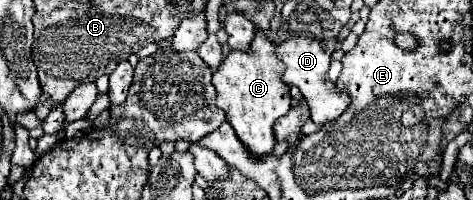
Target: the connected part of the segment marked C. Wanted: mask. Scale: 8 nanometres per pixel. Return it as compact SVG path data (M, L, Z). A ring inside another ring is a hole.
M262 30L256 32L256 38L250 46L250 52L230 52L212 76L212 84L216 86L216 106L224 110L226 120L234 128L238 140L246 146L252 158L262 158L272 154L276 138L274 138L274 122L290 110L290 88L282 80L284 64L278 62L274 54L274 44L266 38Z

